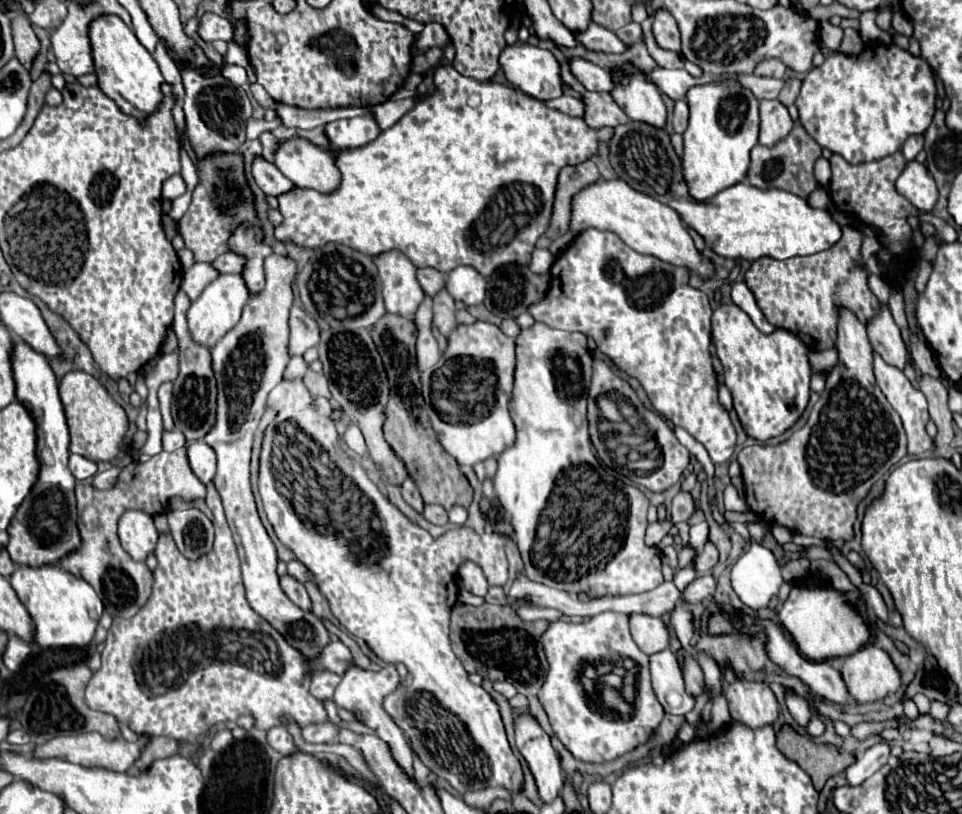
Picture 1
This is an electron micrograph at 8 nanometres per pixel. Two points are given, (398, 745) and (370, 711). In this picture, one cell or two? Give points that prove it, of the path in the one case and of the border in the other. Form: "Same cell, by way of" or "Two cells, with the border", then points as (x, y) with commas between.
Same cell, by way of (395, 736)

